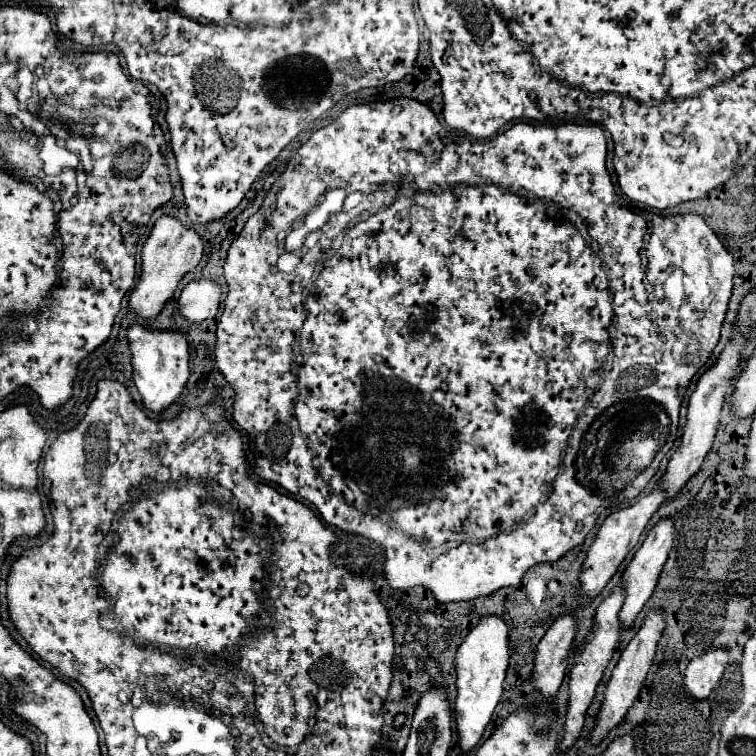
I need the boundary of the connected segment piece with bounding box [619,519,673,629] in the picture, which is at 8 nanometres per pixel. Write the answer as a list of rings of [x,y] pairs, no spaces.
[[[665,519],[665,521],[661,521],[659,525],[655,525],[649,531],[649,535],[645,537],[643,545],[639,547],[639,551],[635,553],[631,563],[625,567],[625,571],[621,575],[623,587],[625,587],[625,599],[623,599],[623,605],[621,605],[621,611],[619,611],[621,629],[631,629],[635,625],[635,619],[637,619],[639,611],[643,609],[647,599],[653,595],[657,579],[659,579],[659,573],[661,573],[661,569],[663,569],[663,565],[667,561],[669,551],[671,551],[671,545],[673,545],[673,523],[669,519]]]

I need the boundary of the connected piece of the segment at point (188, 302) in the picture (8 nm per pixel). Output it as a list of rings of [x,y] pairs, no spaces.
[[[191,281],[181,291],[177,299],[179,313],[191,325],[201,325],[207,319],[213,319],[219,311],[221,289],[215,281]]]

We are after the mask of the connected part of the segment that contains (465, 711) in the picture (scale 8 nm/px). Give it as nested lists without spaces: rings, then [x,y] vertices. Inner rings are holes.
[[[489,615],[465,637],[455,655],[455,673],[457,673],[457,701],[455,701],[455,723],[459,735],[459,751],[469,753],[479,739],[503,693],[503,679],[509,665],[509,647],[507,647],[507,623],[501,617]]]

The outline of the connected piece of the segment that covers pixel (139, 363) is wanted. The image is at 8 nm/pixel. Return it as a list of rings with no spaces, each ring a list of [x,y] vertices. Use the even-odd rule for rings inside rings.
[[[141,325],[127,329],[129,349],[133,351],[133,381],[141,393],[143,405],[153,413],[163,413],[185,391],[189,381],[189,345],[179,331],[157,331]]]

